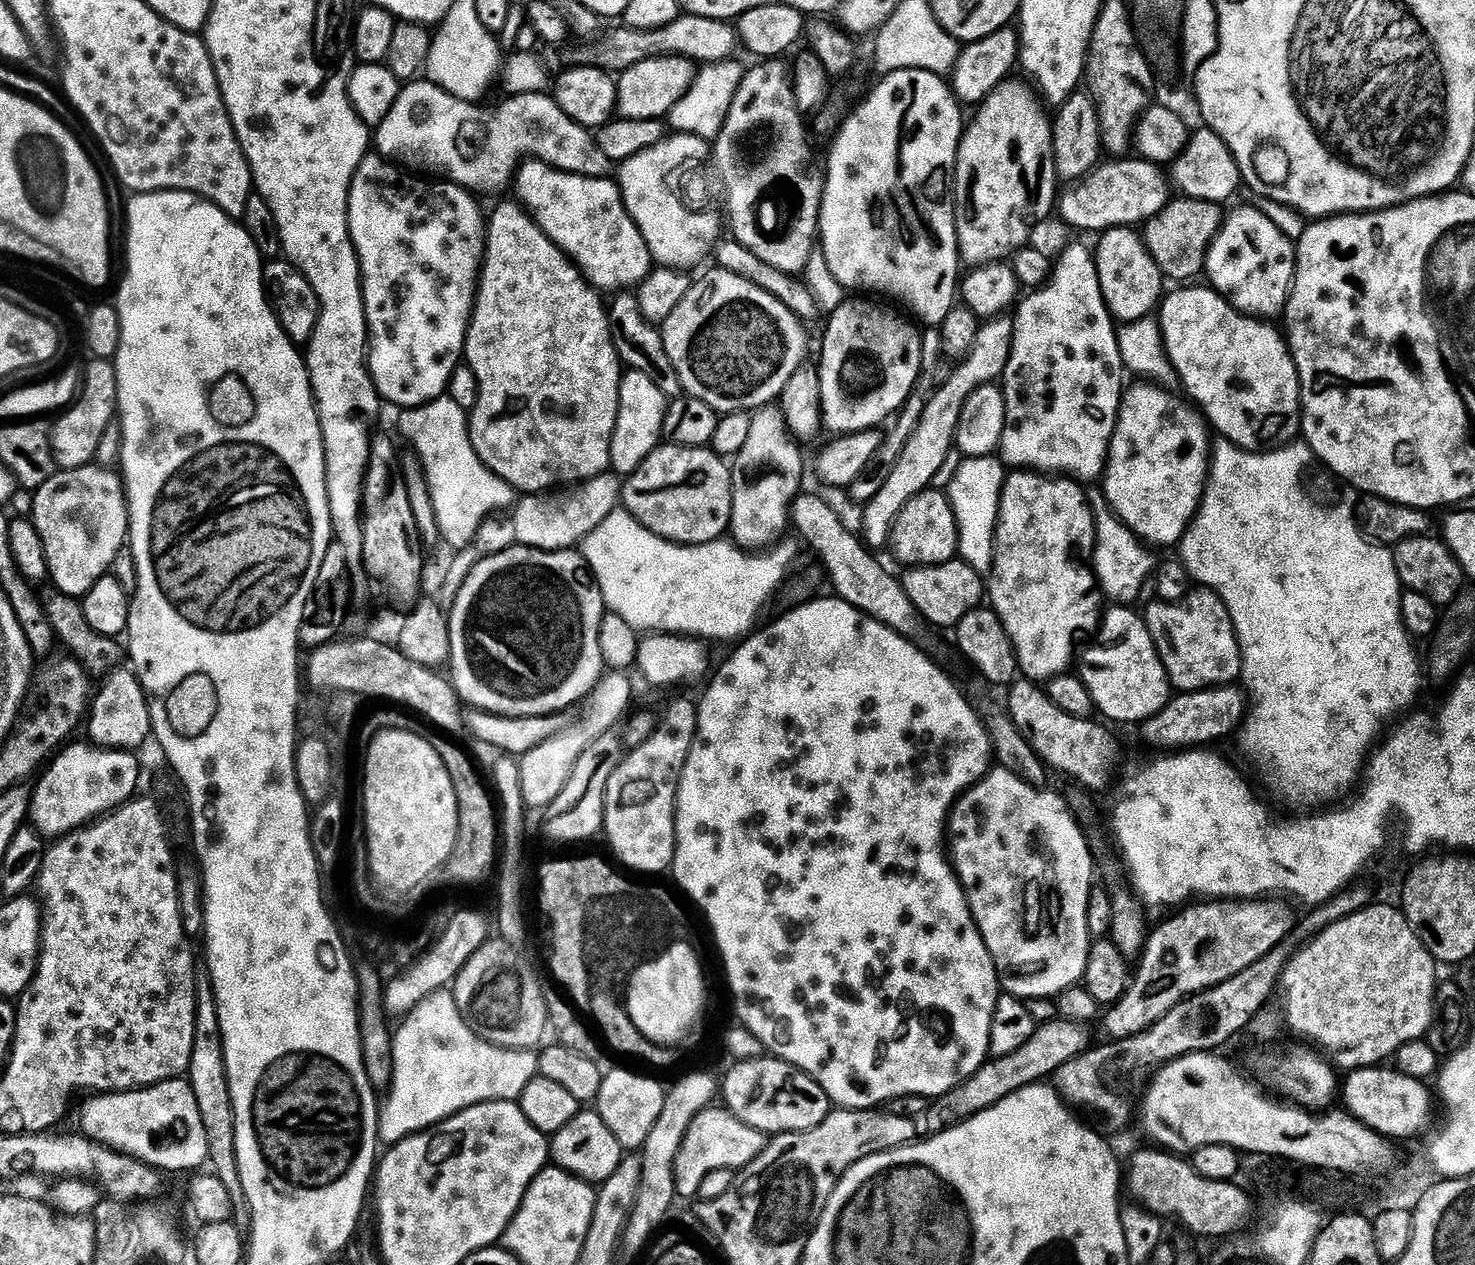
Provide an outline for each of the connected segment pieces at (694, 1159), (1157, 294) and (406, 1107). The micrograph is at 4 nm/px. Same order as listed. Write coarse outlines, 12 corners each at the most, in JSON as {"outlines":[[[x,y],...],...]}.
{"outlines":[[[723,1107],[698,1114],[674,1162],[677,1197],[747,1169],[769,1137]],[[1136,228],[1094,248],[1108,311],[1151,317],[1166,277]],[[435,992],[392,1037],[391,1146],[519,1101],[535,1051],[492,1045]]]}

